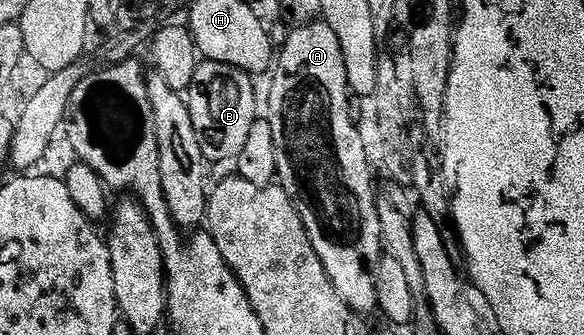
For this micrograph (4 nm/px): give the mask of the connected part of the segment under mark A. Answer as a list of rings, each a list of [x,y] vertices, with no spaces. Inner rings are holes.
[[[323,19],[314,21],[312,25],[292,28],[288,33],[291,34],[283,45],[280,57],[279,54],[277,57],[281,73],[273,79],[267,105],[265,101],[265,111],[267,109],[269,113],[267,120],[276,129],[273,141],[277,151],[277,181],[297,207],[313,249],[348,310],[356,314],[374,314],[379,308],[375,271],[382,262],[384,241],[378,198],[373,189],[373,165],[366,155],[364,132],[358,122],[356,125],[351,113],[351,92],[341,39]]]

